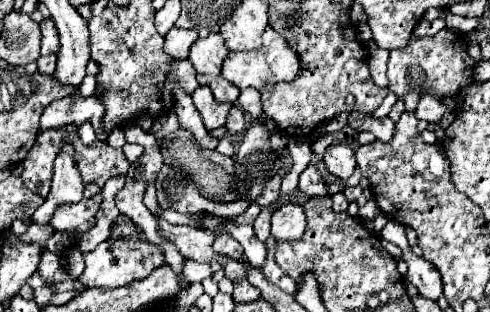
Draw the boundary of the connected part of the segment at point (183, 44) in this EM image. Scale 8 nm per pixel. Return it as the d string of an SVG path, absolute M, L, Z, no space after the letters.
M171 28L165 36L165 52L173 60L185 60L189 56L189 48L195 40L197 40L197 30Z

